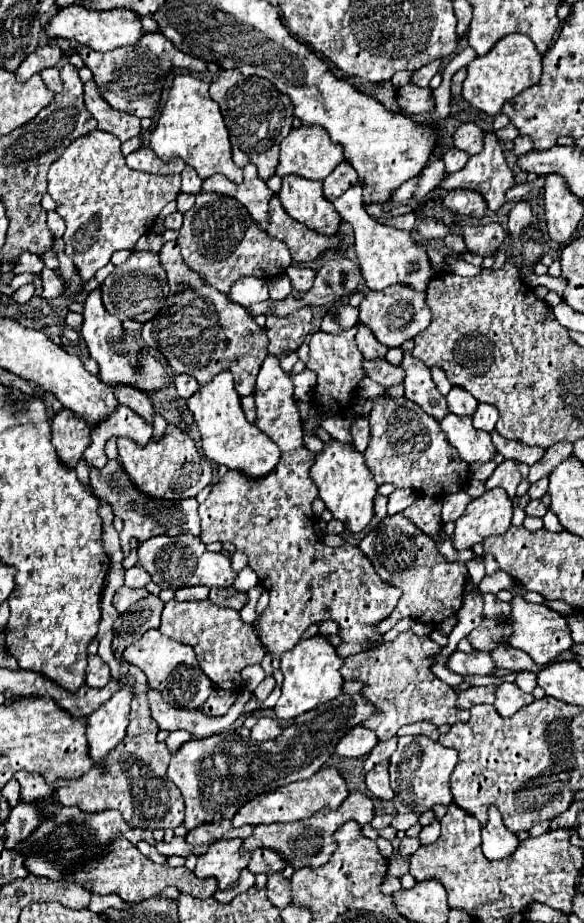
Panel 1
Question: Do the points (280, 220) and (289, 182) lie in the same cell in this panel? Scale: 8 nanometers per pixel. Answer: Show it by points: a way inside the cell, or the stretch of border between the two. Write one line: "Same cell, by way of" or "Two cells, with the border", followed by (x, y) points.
Two cells, with the border (278, 195), (283, 210), (297, 222), (302, 222), (307, 228), (325, 236), (334, 236), (339, 232)

